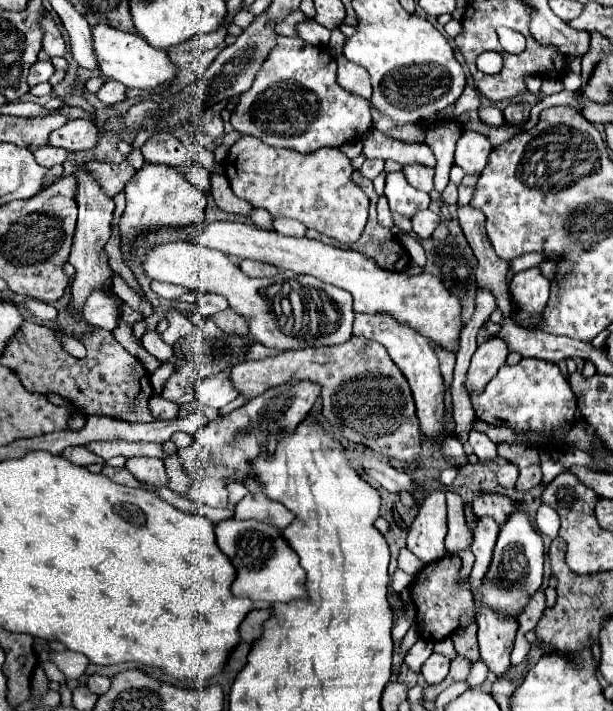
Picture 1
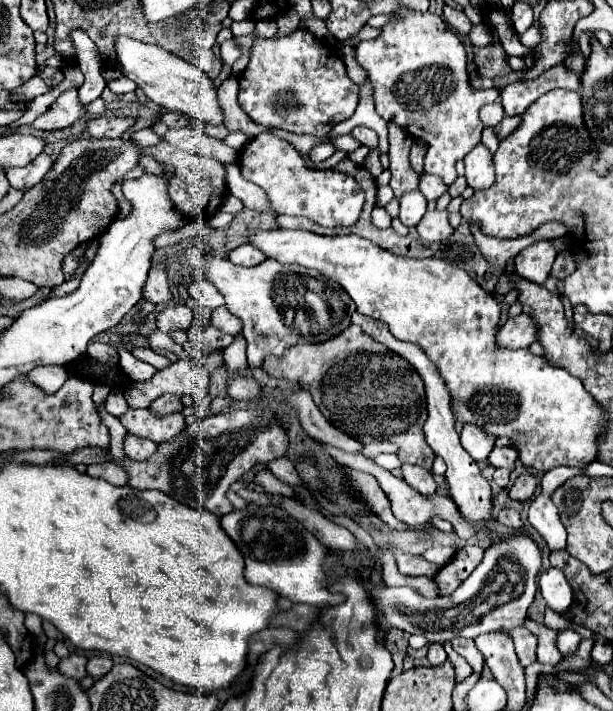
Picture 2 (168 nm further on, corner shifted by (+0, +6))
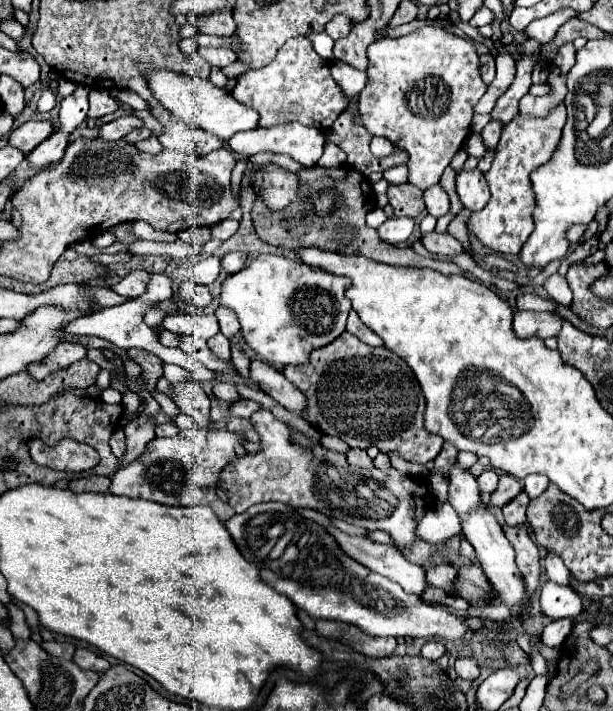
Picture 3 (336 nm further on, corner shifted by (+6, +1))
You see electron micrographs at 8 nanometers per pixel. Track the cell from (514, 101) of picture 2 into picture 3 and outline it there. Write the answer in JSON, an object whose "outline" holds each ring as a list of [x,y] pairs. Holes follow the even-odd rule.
{"outline":[[[491,120],[491,123],[481,131],[481,135],[483,135],[483,143],[487,145],[487,147],[495,147],[497,143],[499,143],[499,137],[501,137],[501,129],[503,129],[503,125],[501,125],[501,121]]]}

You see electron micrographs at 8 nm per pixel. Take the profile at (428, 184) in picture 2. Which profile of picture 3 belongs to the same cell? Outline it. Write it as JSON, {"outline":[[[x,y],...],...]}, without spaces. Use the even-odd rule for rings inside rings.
{"outline":[[[433,185],[433,187],[425,189],[423,199],[425,199],[427,213],[431,213],[435,217],[441,217],[441,215],[445,215],[449,211],[449,197],[443,191],[441,185]]]}

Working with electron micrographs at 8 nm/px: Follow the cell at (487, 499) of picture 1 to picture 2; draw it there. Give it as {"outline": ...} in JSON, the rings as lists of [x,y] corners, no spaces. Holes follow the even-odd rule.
{"outline":[[[503,508],[503,510],[499,512],[497,520],[499,520],[501,524],[505,524],[507,528],[523,530],[523,522],[521,522],[521,518],[519,518],[519,512],[517,512],[517,510],[513,510],[513,508]]]}

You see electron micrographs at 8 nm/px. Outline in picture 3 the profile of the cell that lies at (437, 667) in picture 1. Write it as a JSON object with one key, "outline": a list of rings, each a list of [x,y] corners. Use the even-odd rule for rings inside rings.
{"outline":[[[427,641],[427,643],[423,645],[423,649],[421,649],[421,655],[423,655],[425,659],[437,661],[437,659],[441,659],[441,657],[445,655],[445,647],[443,647],[443,643],[439,643],[439,641]]]}

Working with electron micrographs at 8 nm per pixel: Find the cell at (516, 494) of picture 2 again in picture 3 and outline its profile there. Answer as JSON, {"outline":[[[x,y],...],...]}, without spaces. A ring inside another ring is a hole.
{"outline":[[[519,493],[513,501],[509,501],[509,505],[503,507],[503,515],[505,515],[505,523],[507,525],[521,525],[525,523],[525,509],[529,505],[529,497],[525,493]]]}

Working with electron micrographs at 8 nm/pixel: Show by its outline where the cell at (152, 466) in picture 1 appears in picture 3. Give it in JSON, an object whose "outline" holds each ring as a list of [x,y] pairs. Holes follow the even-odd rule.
{"outline":[[[117,427],[117,429],[113,431],[113,437],[111,437],[109,445],[111,445],[111,451],[113,451],[113,455],[115,455],[117,459],[121,459],[121,457],[125,455],[125,433],[123,433],[121,427]]]}

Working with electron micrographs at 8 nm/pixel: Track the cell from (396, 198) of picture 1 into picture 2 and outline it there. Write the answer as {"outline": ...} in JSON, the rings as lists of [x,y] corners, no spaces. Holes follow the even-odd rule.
{"outline":[[[409,192],[407,196],[403,196],[403,200],[399,200],[401,204],[401,212],[399,212],[399,220],[407,226],[413,228],[419,224],[419,220],[425,214],[427,208],[427,200],[421,192]]]}

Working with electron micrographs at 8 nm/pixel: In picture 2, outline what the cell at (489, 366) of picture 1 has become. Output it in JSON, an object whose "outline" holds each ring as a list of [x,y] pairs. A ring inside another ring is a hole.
{"outline":[[[529,312],[509,318],[497,332],[497,344],[505,348],[529,348],[537,342],[537,322]]]}

